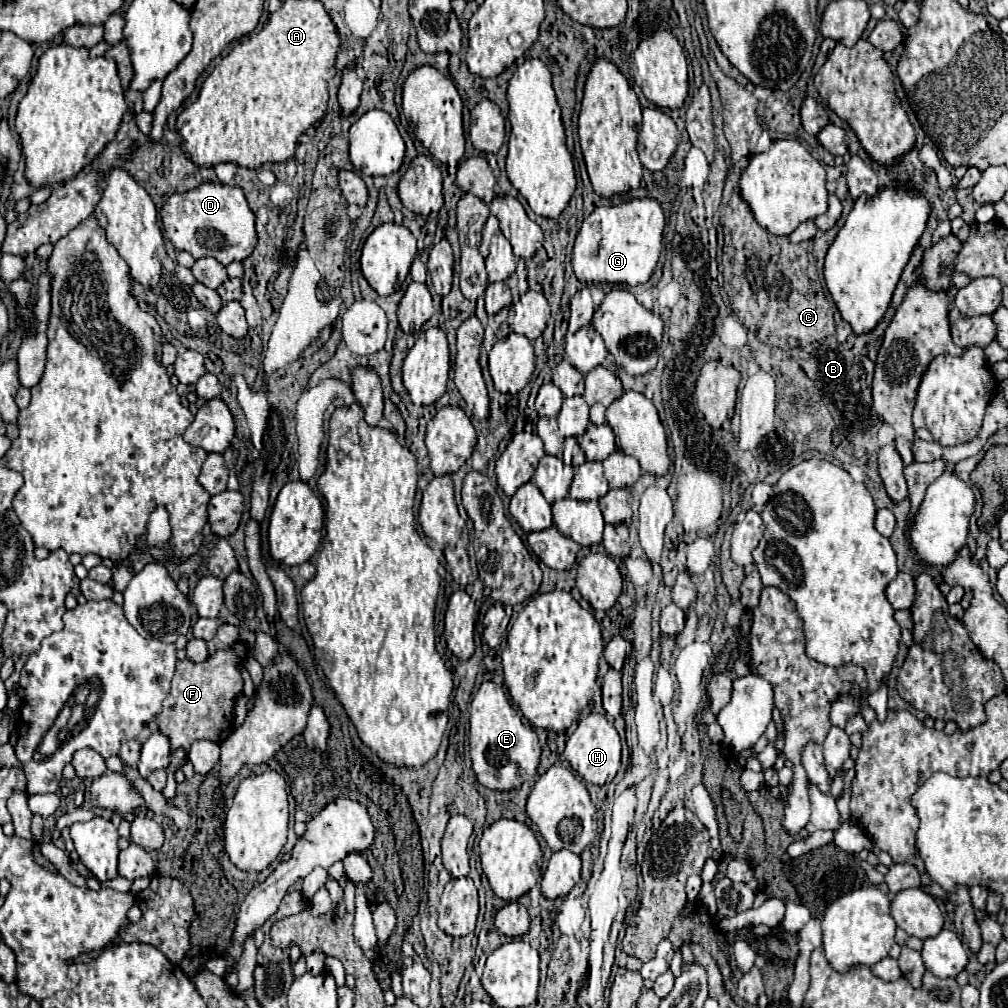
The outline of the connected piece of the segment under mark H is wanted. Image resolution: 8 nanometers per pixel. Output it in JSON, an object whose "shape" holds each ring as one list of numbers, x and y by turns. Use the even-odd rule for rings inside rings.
{"shape":[[590,714,578,722,576,732,566,742,566,760,570,762,572,770,576,770,586,782,592,784,606,784,612,782,620,770,620,736,602,714]]}

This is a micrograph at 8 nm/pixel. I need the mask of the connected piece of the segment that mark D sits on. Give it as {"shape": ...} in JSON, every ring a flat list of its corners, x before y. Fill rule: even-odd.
{"shape":[[202,182,188,192,172,194,166,198,160,218,164,232,174,248,190,252,196,260,212,256,220,264,228,266,234,260,242,262,244,258,248,258,256,246,254,212,248,206,244,190,238,186]]}

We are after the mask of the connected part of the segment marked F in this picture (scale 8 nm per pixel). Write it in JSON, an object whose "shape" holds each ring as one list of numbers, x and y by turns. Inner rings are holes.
{"shape":[[236,642,230,650,218,650,208,660,196,664,192,660,180,660,172,678,172,690,164,700,162,712,156,718,160,732,170,736,172,750,184,746,190,750,194,740,222,742,234,728,234,698,242,692,240,664,246,660,246,646]]}

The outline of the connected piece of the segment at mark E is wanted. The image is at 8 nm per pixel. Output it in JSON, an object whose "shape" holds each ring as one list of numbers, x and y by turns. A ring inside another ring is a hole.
{"shape":[[484,682,470,704,470,758,476,780,482,786,500,792,514,790,528,780,536,772,540,760,536,732,522,722,518,710,514,710,504,690,494,682],[518,770,522,770,524,776,518,776]]}

